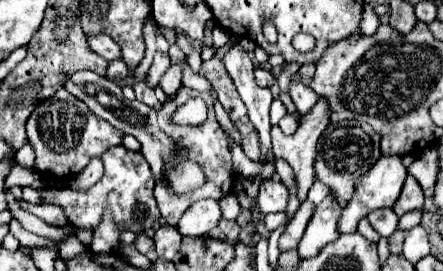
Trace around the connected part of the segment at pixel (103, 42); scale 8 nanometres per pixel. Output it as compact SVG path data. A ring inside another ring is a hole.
M94 35L94 37L88 37L88 45L102 57L106 57L108 61L114 61L114 59L120 59L122 57L122 51L120 47L108 37L108 35Z

